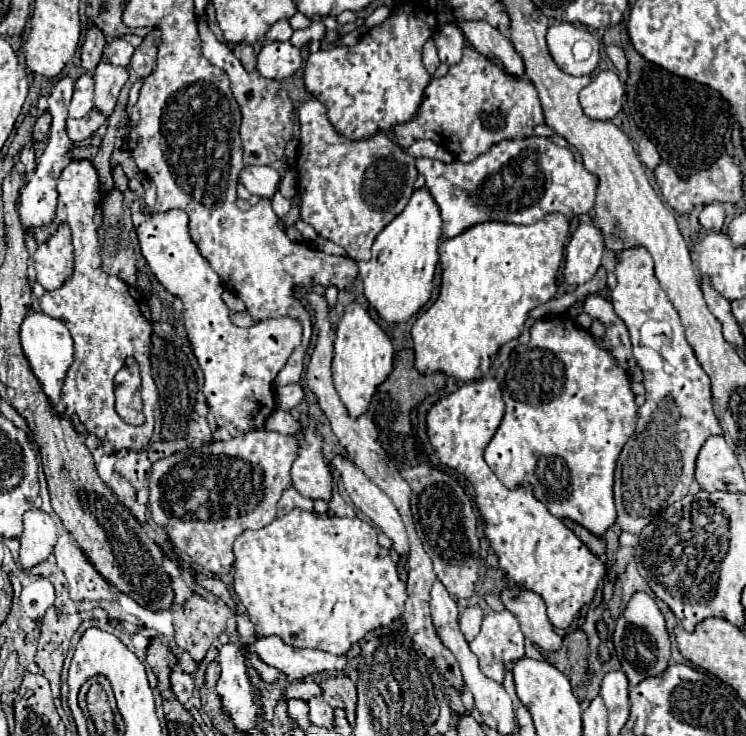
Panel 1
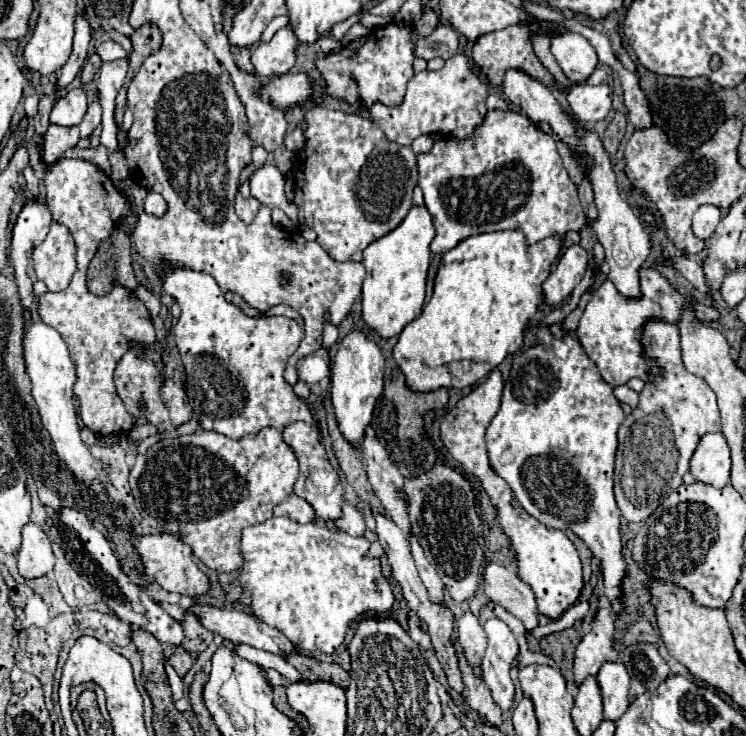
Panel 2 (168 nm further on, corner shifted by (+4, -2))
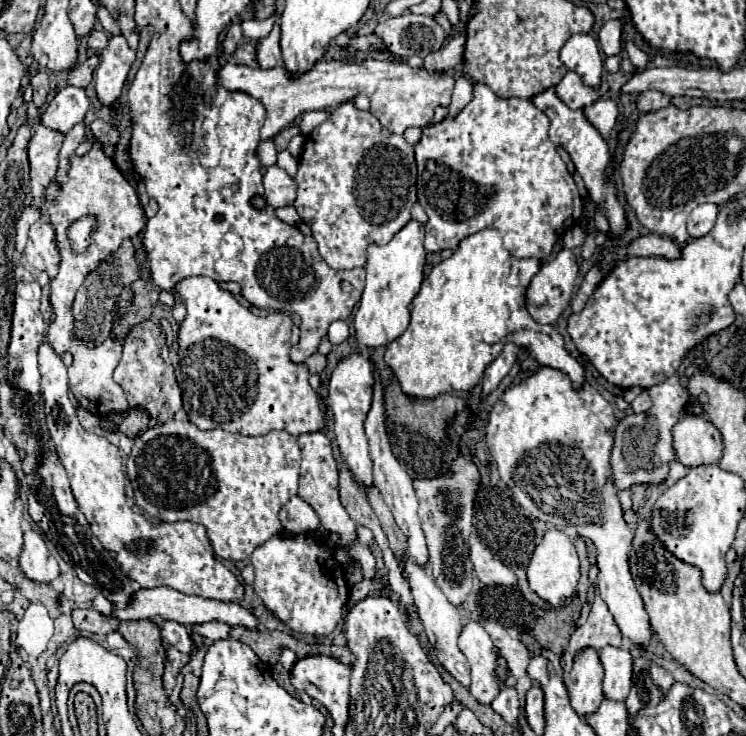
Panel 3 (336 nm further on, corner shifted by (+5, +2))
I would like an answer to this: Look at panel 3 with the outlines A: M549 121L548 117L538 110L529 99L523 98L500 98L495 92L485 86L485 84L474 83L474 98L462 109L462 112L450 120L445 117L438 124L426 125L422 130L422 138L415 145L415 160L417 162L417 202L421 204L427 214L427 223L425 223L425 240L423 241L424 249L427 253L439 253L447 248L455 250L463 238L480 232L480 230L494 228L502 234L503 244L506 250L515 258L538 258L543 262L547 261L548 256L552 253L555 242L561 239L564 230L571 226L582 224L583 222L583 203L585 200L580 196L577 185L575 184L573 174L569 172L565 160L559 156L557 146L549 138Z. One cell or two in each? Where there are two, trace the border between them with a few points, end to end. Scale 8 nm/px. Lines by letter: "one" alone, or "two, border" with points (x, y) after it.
A: one

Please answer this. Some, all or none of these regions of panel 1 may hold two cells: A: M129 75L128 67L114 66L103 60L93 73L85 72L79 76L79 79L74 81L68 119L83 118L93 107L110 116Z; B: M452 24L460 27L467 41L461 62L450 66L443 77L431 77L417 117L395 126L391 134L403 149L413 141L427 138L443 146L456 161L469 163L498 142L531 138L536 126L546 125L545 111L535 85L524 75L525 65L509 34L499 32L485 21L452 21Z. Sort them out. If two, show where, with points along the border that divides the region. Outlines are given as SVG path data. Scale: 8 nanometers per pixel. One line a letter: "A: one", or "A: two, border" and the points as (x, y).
A: two, border (92, 73), (93, 90), (94, 106)
B: two, border (467, 44), (469, 43), (492, 59), (508, 73), (523, 75)

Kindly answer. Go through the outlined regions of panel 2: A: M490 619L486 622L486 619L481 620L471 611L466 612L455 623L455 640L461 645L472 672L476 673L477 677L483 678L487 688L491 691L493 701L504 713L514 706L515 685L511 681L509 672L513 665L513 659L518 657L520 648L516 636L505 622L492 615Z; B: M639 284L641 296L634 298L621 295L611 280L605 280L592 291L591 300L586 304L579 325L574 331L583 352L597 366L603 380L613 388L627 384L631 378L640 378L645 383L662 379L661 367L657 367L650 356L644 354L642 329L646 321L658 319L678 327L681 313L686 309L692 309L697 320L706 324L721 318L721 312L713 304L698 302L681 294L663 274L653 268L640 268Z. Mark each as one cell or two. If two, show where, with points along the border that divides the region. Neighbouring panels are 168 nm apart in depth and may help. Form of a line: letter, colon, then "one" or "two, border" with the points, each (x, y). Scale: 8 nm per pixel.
A: two, border (483, 620), (481, 624), (487, 643), (480, 664), (482, 676)
B: one

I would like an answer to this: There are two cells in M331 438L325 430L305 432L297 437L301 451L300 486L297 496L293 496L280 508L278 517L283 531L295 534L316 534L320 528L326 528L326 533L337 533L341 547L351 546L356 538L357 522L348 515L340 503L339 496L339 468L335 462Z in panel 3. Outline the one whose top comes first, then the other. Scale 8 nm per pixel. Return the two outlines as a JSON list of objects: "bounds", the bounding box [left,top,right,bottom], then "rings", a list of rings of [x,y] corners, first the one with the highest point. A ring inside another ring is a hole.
[{"bounds":[297,430,357,547],"rings":[[[325,430],[305,432],[297,437],[297,443],[301,451],[300,486],[297,495],[312,506],[316,515],[318,515],[318,519],[320,519],[320,528],[322,530],[326,528],[326,533],[337,533],[340,536],[340,546],[348,547],[353,544],[356,538],[357,522],[353,521],[340,503],[339,468],[332,454],[330,442],[331,438],[327,437]]]},{"bounds":[278,496,320,534],"rings":[[[293,496],[280,508],[278,517],[283,531],[295,534],[316,534],[320,530],[320,519],[310,504],[300,496]]]}]

